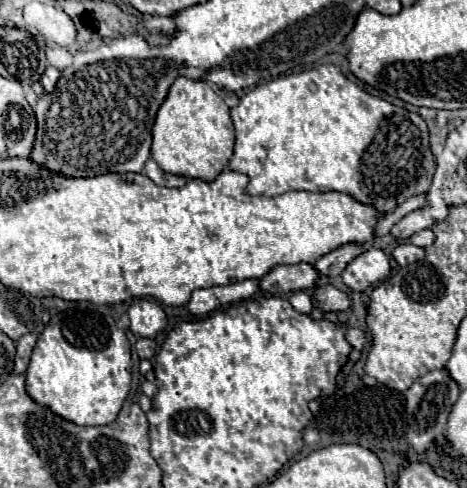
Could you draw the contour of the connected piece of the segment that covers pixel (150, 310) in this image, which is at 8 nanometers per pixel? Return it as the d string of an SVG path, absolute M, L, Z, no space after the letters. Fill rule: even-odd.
M135 300L129 306L129 320L131 320L131 332L145 338L157 336L167 326L167 316L163 308L151 300Z

